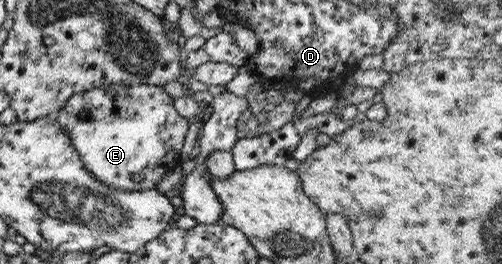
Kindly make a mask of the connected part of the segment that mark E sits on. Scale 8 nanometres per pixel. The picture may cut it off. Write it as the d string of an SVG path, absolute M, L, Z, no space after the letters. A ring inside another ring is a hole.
M121 82L103 84L75 93L63 103L61 109L54 112L52 123L59 127L63 136L67 136L69 144L80 156L83 168L97 182L113 190L127 191L155 189L166 171L179 164L180 150L189 127L187 119L177 115L173 108L173 99L162 87L148 84L127 85ZM133 174L141 176L141 180L133 182Z

